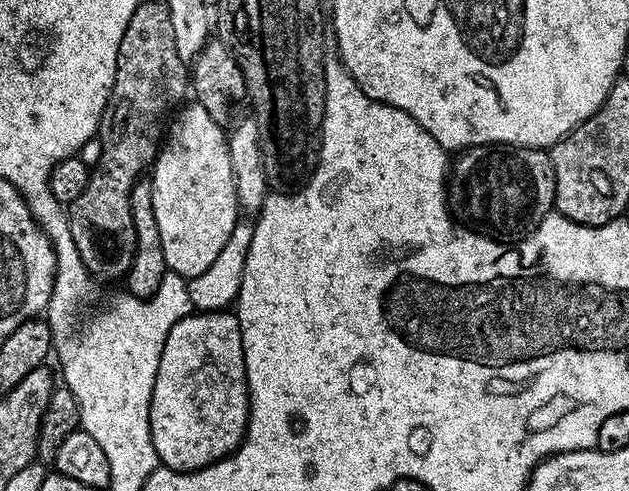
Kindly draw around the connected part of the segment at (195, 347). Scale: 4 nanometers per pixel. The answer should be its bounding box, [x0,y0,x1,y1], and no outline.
[151,312,251,470]

